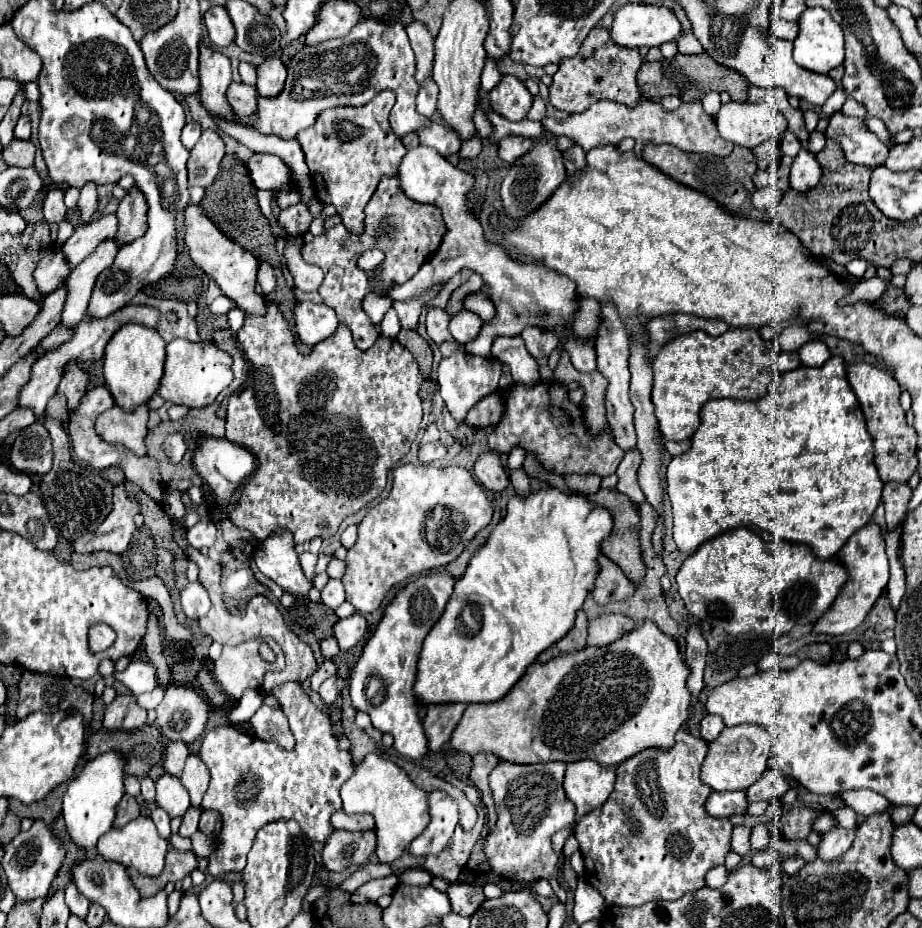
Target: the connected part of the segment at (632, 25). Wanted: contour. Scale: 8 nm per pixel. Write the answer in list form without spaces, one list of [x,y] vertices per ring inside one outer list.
[[[624,4],[610,28],[612,42],[624,48],[652,48],[678,38],[682,24],[672,10],[650,4]]]

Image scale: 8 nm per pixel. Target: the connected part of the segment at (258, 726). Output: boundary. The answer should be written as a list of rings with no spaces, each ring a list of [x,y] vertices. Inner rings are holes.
[[[262,704],[260,710],[250,718],[250,724],[254,726],[254,732],[258,738],[266,742],[276,742],[286,750],[294,748],[294,738],[292,738],[288,720],[280,708],[270,708]]]

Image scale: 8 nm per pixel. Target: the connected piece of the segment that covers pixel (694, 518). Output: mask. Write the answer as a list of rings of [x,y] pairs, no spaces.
[[[832,356],[828,362],[824,362],[820,368],[796,368],[792,372],[784,372],[780,374],[768,388],[766,396],[754,400],[754,402],[746,402],[746,400],[708,400],[702,410],[700,410],[700,426],[696,430],[696,434],[692,436],[692,448],[684,454],[672,456],[668,468],[666,468],[666,480],[668,480],[668,498],[672,502],[672,514],[674,514],[674,526],[672,526],[672,534],[674,540],[678,544],[678,548],[684,554],[692,554],[700,544],[704,544],[706,540],[728,532],[732,528],[752,528],[758,530],[766,536],[774,536],[778,540],[786,540],[786,542],[796,542],[796,544],[806,544],[808,548],[812,548],[812,554],[816,554],[822,560],[828,560],[832,556],[836,556],[836,552],[844,546],[844,542],[856,532],[860,530],[864,524],[870,522],[876,506],[880,504],[880,496],[882,496],[882,480],[878,476],[878,470],[874,466],[874,446],[872,446],[872,438],[866,430],[866,422],[858,404],[856,394],[852,392],[848,378],[846,378],[846,362],[840,356]]]

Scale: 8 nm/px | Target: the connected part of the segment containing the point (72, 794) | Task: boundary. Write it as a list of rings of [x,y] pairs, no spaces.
[[[106,752],[86,762],[80,776],[76,776],[68,784],[62,812],[66,820],[66,830],[72,836],[72,840],[86,852],[94,850],[98,838],[112,828],[112,822],[116,818],[116,804],[124,796],[122,780],[124,780],[124,758],[118,752]]]

